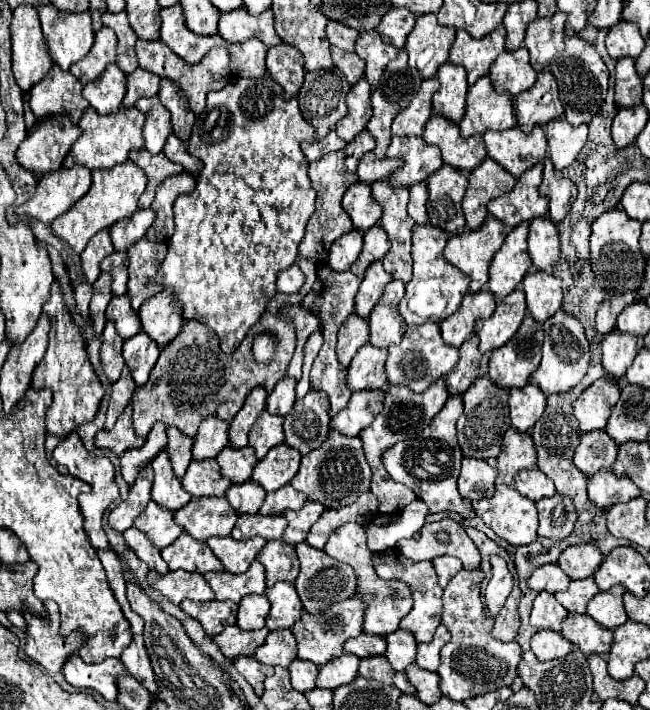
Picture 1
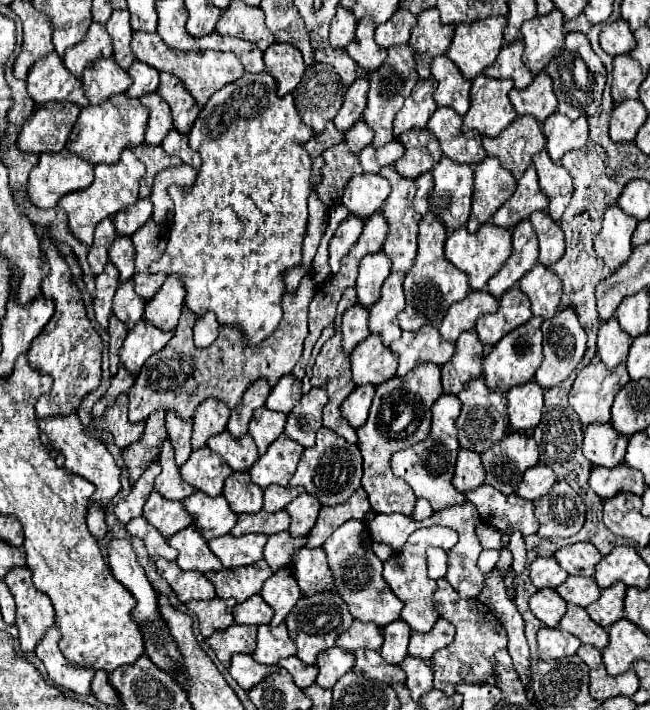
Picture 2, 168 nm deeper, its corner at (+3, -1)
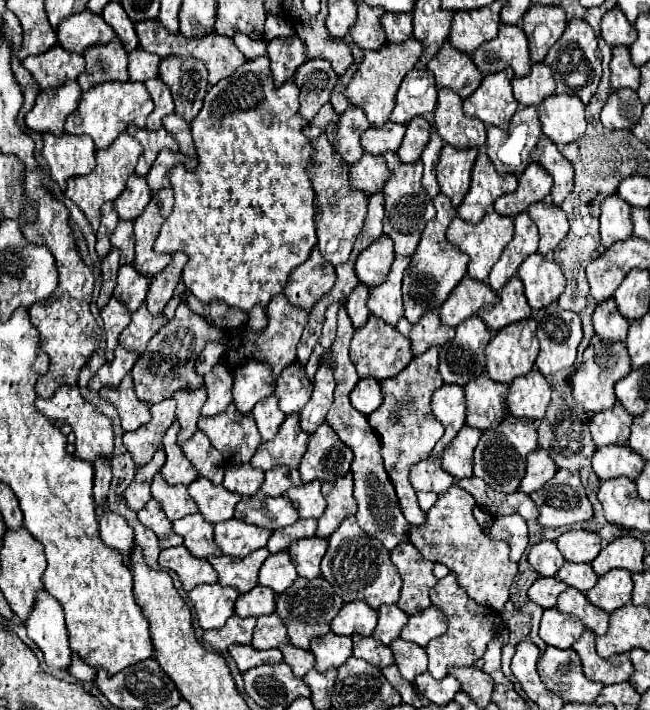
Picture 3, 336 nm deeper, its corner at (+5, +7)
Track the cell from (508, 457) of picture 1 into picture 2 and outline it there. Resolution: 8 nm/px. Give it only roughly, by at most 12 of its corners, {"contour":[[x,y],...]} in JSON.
{"contour":[[512,431],[482,455],[486,485],[516,493],[538,445]]}

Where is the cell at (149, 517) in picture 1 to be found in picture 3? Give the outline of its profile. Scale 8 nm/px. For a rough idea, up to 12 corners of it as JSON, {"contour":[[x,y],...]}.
{"contour":[[152,481],[152,499],[170,521],[198,511],[184,485]]}

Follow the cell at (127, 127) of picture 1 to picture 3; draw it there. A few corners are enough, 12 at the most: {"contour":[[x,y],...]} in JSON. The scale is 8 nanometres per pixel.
{"contour":[[108,81],[82,93],[66,133],[108,149],[154,103],[144,83]]}

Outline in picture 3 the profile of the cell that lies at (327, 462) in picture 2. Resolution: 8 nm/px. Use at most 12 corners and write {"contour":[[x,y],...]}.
{"contour":[[324,423],[300,463],[304,483],[350,473],[354,453]]}

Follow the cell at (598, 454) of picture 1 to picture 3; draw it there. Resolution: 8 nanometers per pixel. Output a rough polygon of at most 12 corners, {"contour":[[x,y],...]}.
{"contour":[[616,403],[590,419],[596,447],[626,445],[632,415]]}

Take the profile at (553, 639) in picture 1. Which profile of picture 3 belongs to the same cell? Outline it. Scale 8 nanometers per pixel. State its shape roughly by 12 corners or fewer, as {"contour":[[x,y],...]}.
{"contour":[[546,609],[540,637],[546,645],[568,649],[582,635],[578,619]]}

